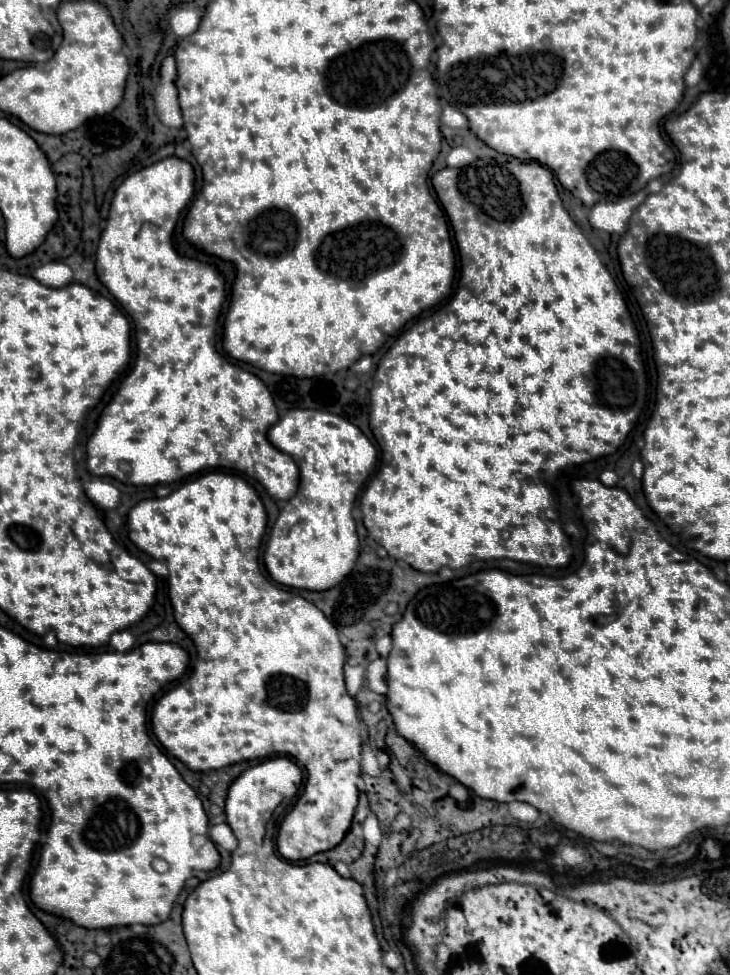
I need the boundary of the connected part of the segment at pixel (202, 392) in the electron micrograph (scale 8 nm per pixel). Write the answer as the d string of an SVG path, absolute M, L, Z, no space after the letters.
M165 157L163 161L157 161L133 175L129 175L115 191L115 197L111 201L111 209L109 209L109 219L107 219L107 227L101 235L101 241L99 241L99 247L97 247L97 277L103 285L107 285L107 289L113 293L113 297L123 305L123 309L131 315L133 323L135 323L135 333L137 333L137 357L135 357L135 363L129 371L129 375L123 379L119 391L113 395L111 403L103 409L101 417L99 417L99 423L97 423L97 429L95 433L91 435L91 439L87 441L87 467L93 475L97 477L113 477L117 481L123 481L123 483L129 483L129 485L159 485L159 483L173 483L173 481L179 481L179 479L185 479L185 477L191 477L195 473L201 473L201 471L207 471L207 469L231 469L231 471L237 471L237 473L243 473L247 477L253 477L255 481L259 481L267 493L273 497L273 499L291 499L299 487L299 467L295 465L295 461L275 449L269 441L267 441L267 429L271 425L275 425L279 421L279 415L277 415L277 407L273 403L273 397L267 389L267 385L255 377L253 373L241 369L239 365L233 365L229 363L225 357L221 357L217 353L217 349L213 347L213 341L215 339L215 329L217 329L217 319L221 315L221 307L225 303L225 277L221 275L221 271L213 265L213 263L205 263L205 261L199 261L199 259L189 259L185 255L181 255L173 243L173 233L175 233L175 227L177 227L177 221L181 219L185 207L189 205L189 201L193 199L193 193L195 193L195 171L191 167L191 163L187 163L185 159L179 159L179 157Z

